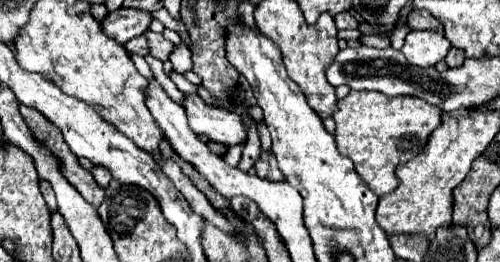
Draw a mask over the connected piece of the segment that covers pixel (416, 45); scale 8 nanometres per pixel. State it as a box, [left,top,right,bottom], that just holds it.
[402,31,450,67]

